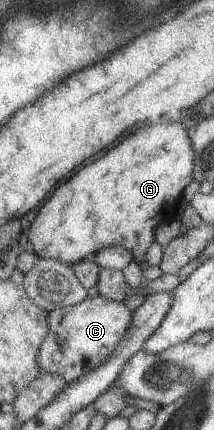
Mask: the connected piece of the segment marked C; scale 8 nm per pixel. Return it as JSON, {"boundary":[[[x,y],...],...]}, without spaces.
{"boundary":[[[88,297],[77,305],[62,307],[50,312],[50,332],[38,353],[38,365],[42,373],[56,374],[74,383],[110,361],[110,355],[118,351],[134,323],[135,311],[124,302],[103,297]]]}

